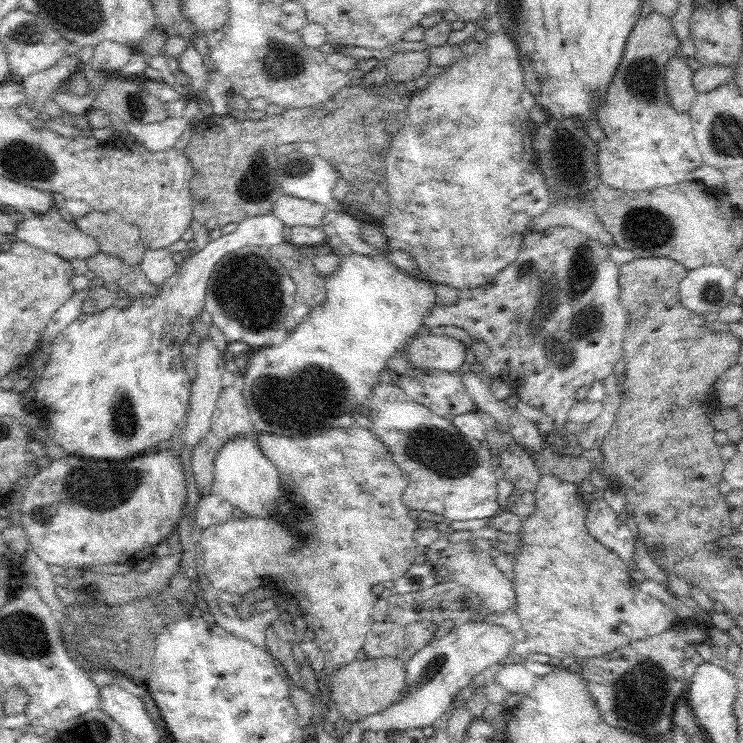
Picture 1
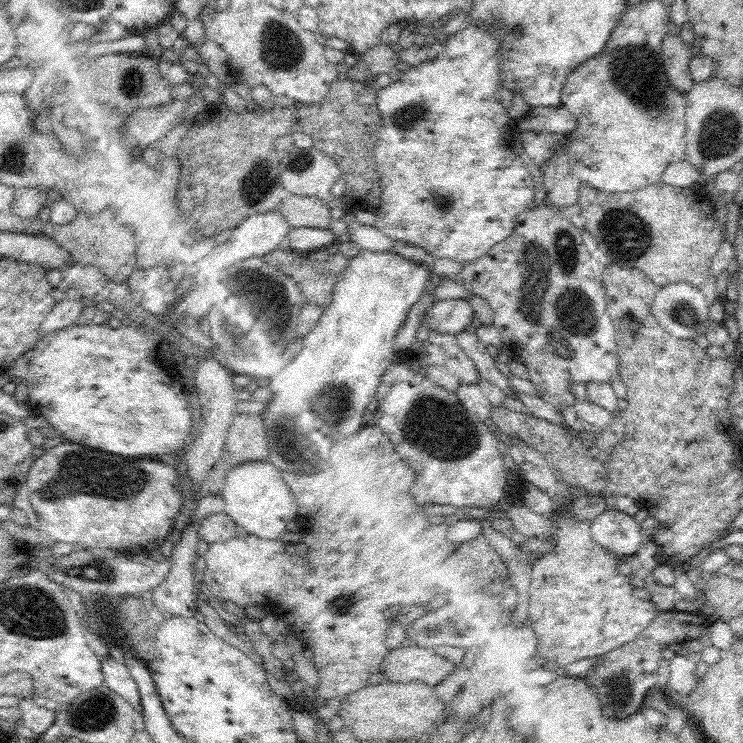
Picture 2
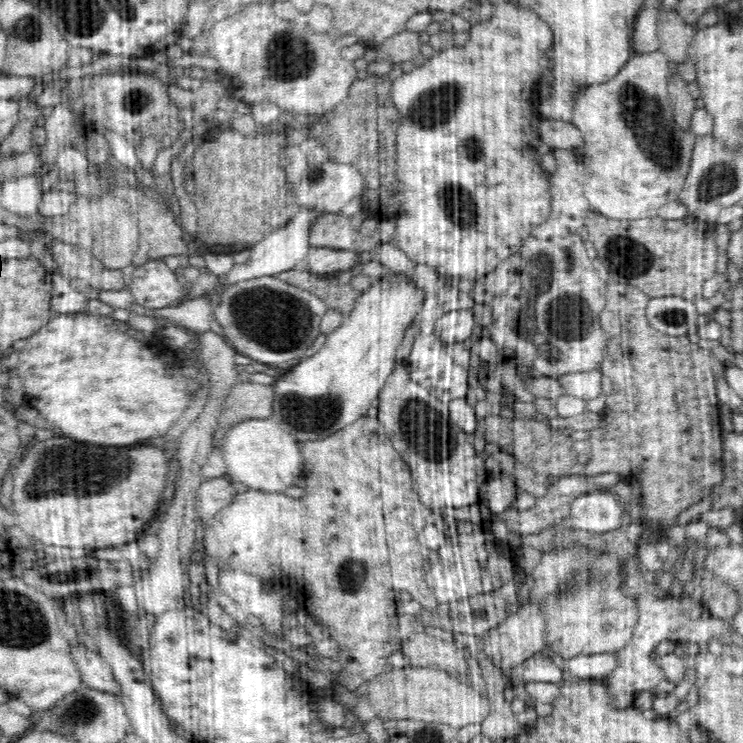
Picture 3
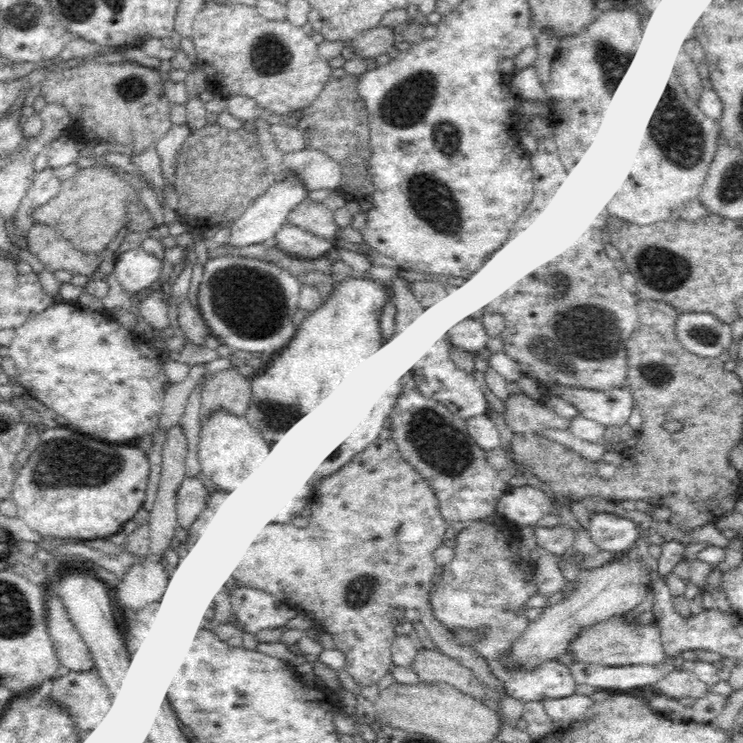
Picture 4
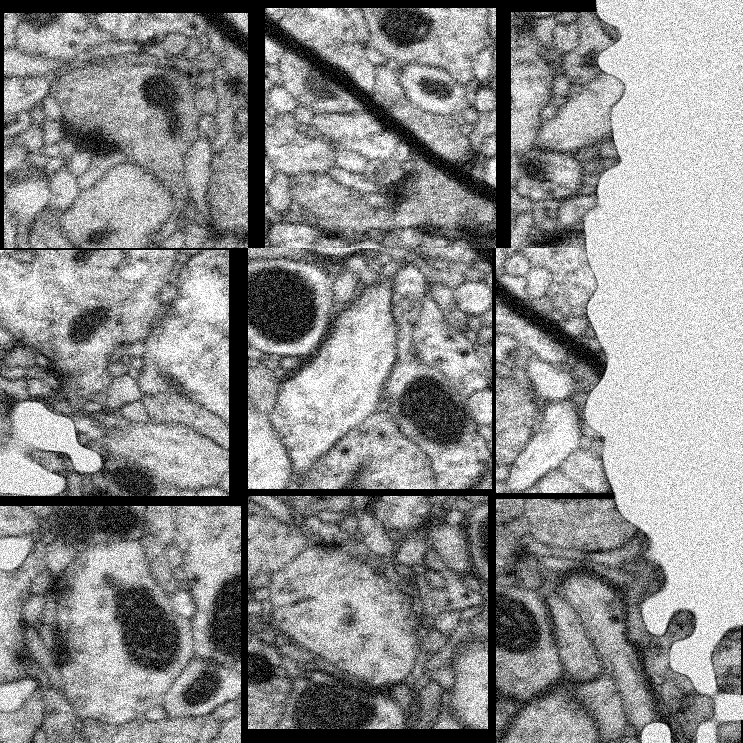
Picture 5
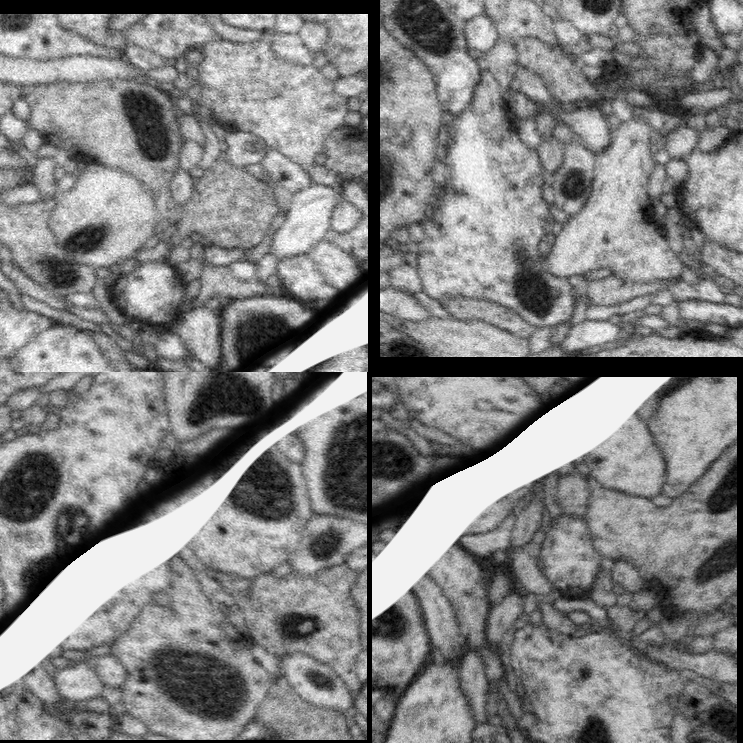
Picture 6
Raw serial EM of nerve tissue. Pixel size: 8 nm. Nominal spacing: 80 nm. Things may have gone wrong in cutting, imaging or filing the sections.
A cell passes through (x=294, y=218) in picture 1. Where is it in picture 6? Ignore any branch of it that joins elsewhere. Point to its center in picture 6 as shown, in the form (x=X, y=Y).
(x=336, y=265)

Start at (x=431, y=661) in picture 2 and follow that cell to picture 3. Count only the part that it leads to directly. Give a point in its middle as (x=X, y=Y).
(x=423, y=649)

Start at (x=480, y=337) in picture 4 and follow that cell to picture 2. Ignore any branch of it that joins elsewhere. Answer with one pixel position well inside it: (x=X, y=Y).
(x=454, y=316)

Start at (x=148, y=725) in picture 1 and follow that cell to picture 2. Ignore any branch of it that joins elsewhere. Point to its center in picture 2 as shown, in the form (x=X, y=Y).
(x=116, y=676)

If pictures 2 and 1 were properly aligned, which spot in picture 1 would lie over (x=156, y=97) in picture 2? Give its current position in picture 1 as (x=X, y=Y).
(x=157, y=119)

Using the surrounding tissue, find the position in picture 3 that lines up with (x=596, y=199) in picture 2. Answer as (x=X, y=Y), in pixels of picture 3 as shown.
(x=602, y=220)

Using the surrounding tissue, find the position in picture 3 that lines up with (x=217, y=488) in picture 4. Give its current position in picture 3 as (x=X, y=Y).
(x=240, y=484)

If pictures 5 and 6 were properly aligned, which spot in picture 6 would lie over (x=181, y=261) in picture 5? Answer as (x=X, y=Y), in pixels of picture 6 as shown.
(x=450, y=130)

